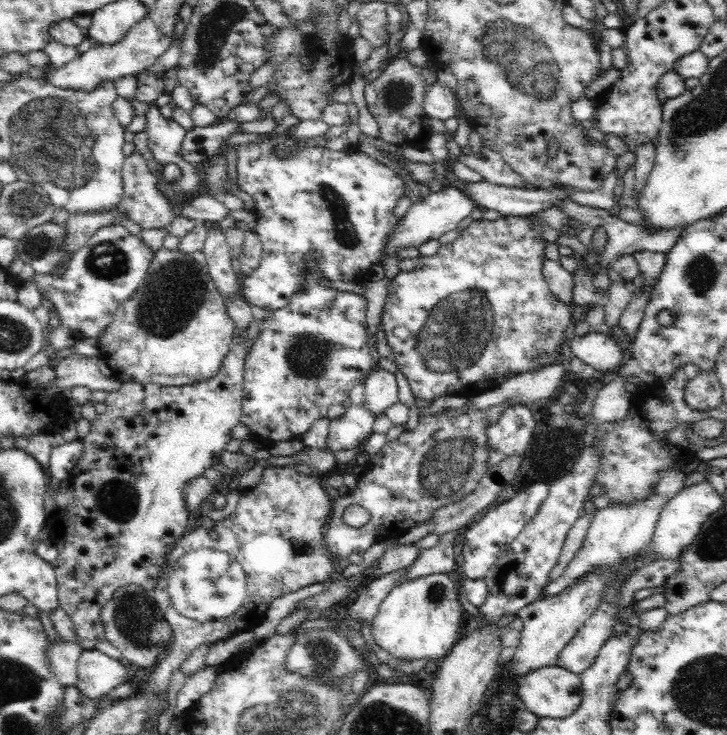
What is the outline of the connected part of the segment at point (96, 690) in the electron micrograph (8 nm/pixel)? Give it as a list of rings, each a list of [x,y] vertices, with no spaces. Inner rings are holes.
[[[97,649],[84,651],[78,660],[77,688],[82,695],[90,697],[90,699],[102,699],[106,697],[113,689],[126,683],[129,678],[129,666],[123,661],[109,658],[106,654],[102,654]]]

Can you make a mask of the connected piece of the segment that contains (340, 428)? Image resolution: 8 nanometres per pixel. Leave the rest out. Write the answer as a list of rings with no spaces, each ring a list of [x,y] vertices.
[[[352,404],[337,420],[332,420],[328,428],[326,448],[334,454],[339,450],[361,451],[373,433],[375,416],[362,405]]]

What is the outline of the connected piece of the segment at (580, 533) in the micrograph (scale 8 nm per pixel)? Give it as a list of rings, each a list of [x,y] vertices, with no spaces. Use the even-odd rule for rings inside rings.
[[[588,496],[582,504],[581,514],[567,532],[565,543],[563,544],[558,562],[548,574],[548,581],[557,579],[567,567],[567,564],[573,559],[577,550],[583,545],[588,527],[597,513],[598,508],[594,505],[593,496]]]

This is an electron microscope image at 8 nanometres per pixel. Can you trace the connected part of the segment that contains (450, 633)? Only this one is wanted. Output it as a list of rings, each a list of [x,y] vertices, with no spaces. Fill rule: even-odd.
[[[430,574],[414,578],[408,582],[396,585],[380,604],[370,624],[372,639],[382,651],[398,659],[399,661],[411,662],[426,659],[427,666],[433,667],[450,653],[450,650],[458,642],[464,612],[467,606],[458,597],[458,584],[452,581],[449,574]]]

